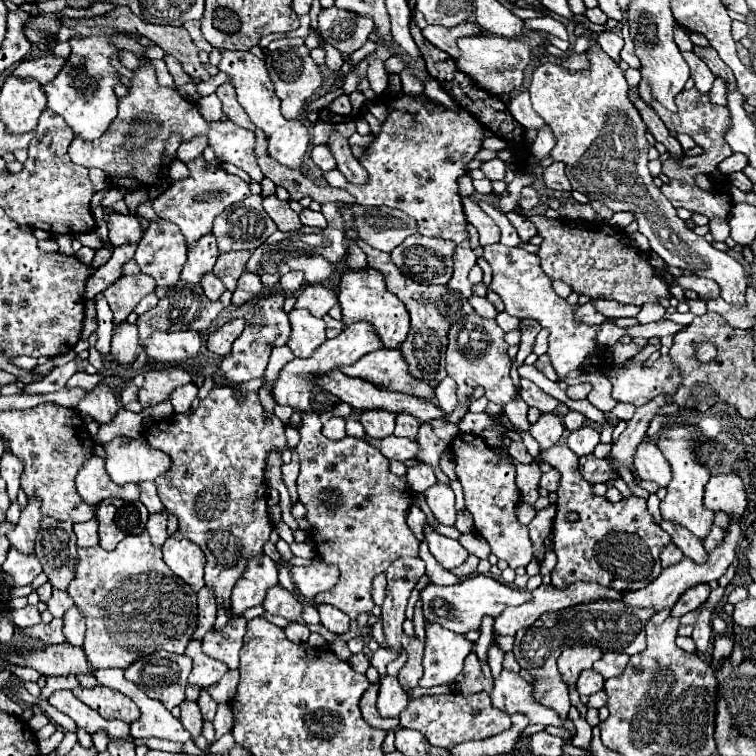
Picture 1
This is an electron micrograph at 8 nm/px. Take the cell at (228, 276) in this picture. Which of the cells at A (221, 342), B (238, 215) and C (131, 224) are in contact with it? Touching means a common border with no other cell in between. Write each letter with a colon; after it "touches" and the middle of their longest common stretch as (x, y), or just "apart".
A: apart
B: touches (236, 250)
C: apart

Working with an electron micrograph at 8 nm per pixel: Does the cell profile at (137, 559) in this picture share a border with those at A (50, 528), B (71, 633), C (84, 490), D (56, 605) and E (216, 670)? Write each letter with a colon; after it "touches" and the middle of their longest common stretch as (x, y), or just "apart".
A: touches (74, 569)
B: touches (84, 622)
C: apart
D: touches (70, 597)
E: touches (187, 646)

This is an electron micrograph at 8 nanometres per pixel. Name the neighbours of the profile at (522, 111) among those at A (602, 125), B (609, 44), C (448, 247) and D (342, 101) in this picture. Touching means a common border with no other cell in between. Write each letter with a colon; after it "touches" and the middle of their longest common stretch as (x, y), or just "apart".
A: touches (533, 108)
B: apart
C: apart
D: apart

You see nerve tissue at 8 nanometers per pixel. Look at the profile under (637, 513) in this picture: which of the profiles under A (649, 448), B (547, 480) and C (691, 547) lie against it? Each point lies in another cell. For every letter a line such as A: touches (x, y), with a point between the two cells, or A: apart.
A: apart
B: touches (559, 478)
C: touches (665, 531)

